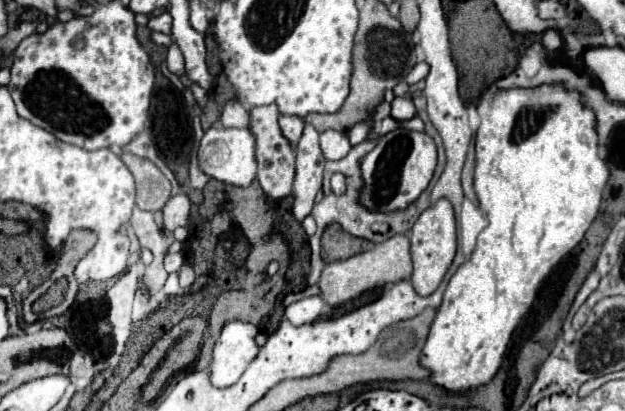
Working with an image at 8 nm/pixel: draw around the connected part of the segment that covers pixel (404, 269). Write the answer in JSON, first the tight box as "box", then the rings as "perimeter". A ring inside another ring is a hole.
{"box":[319,234,413,306],"perimeter":[[[397,234],[397,236],[377,244],[375,248],[371,248],[363,254],[327,264],[325,270],[321,272],[321,278],[319,278],[321,298],[329,306],[343,304],[347,300],[357,298],[361,292],[375,288],[375,286],[407,280],[411,276],[411,272],[413,272],[413,264],[411,264],[411,254],[409,254],[409,238],[403,234]]]}

